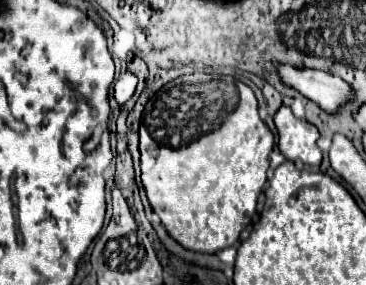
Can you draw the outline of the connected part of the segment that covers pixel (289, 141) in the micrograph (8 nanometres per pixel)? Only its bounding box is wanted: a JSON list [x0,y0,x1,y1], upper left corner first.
[275,107,321,165]

